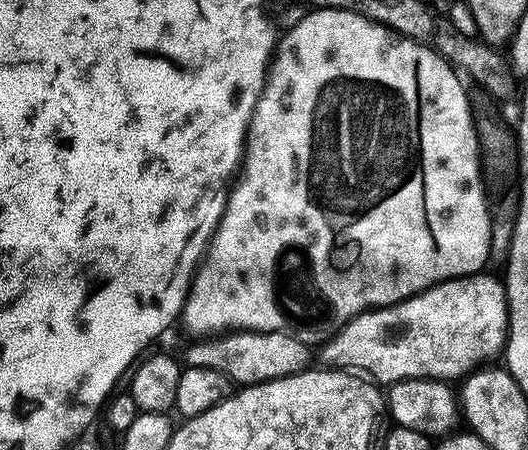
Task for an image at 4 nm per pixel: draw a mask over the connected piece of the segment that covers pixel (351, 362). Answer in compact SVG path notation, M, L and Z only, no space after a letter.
M488 273L451 278L394 306L369 308L358 317L348 319L346 325L323 343L318 358L324 361L321 363L325 367L351 368L380 384L401 382L403 378L461 379L479 364L495 359L492 357L505 349L508 340L508 294L503 281Z

